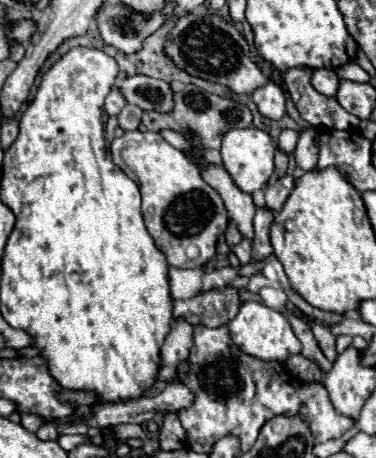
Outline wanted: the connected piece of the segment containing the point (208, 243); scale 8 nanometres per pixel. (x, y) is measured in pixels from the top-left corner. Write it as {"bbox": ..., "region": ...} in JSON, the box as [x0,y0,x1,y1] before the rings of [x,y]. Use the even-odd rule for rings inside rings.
{"bbox":[111,130,229,268],"region":[[[141,130],[125,132],[121,138],[115,138],[111,142],[111,154],[113,154],[113,162],[139,184],[141,198],[143,198],[141,214],[143,214],[145,226],[147,226],[151,238],[155,240],[155,246],[165,254],[169,266],[175,266],[175,268],[205,266],[207,260],[211,260],[215,256],[217,236],[227,230],[229,218],[227,218],[227,210],[225,210],[221,196],[217,194],[217,190],[213,190],[201,178],[199,168],[193,162],[189,162],[181,150],[177,150],[169,142],[165,142],[159,132],[141,132]],[[189,246],[195,246],[199,250],[197,258],[187,256]]]}

